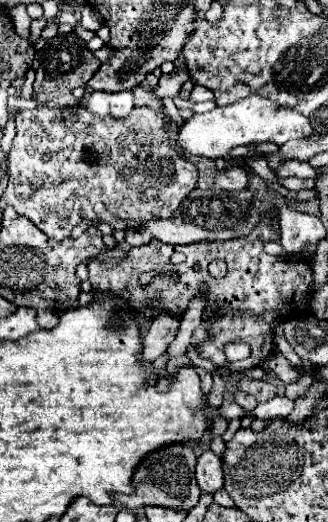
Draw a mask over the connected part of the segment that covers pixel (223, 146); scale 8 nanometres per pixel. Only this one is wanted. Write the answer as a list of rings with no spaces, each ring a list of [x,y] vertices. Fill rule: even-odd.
[[[248,96],[234,104],[216,106],[216,110],[212,112],[194,114],[192,118],[184,120],[184,124],[178,126],[176,146],[192,156],[216,160],[226,156],[228,150],[234,146],[246,146],[252,142],[274,142],[282,146],[290,138],[304,138],[308,134],[312,134],[312,126],[306,116],[300,116],[296,112],[280,112],[276,104],[270,104],[270,100],[260,100],[260,96]]]

